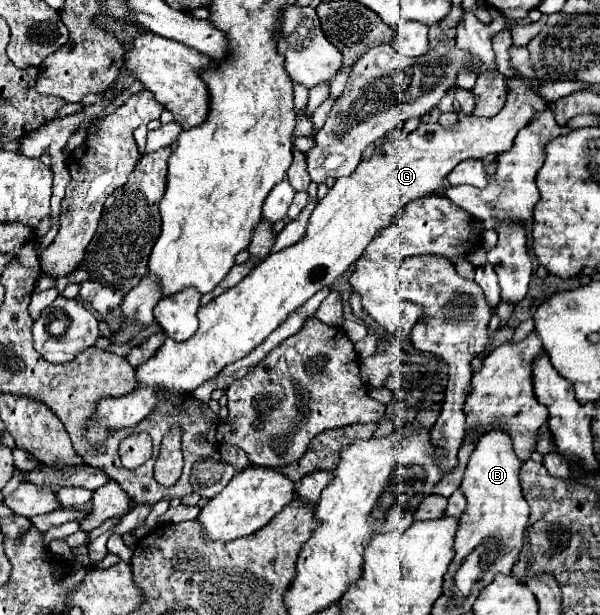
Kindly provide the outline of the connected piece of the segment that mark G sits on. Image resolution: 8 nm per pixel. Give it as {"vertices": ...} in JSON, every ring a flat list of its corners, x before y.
{"vertices":[[512,46,508,54,514,76,506,80,508,98,496,116,462,116,456,126,450,128,422,122,404,140,390,140,376,146,368,162,362,160,350,176,338,178,330,192,316,204,300,242,270,254,240,284,202,306,198,310,200,328,196,334,184,342,168,338,150,360,136,368,136,388,130,394,98,400,86,424,86,440,90,446,104,446,112,432,142,422,168,394,190,394,228,364,248,356,288,318,288,314,296,312,318,290,342,276,360,258,372,238,396,218,398,210,418,198,436,194,456,164,512,148,518,130,528,126,532,116,540,114,540,110,546,110,548,102,534,90,542,80,536,78,536,70,532,70,528,46]]}

